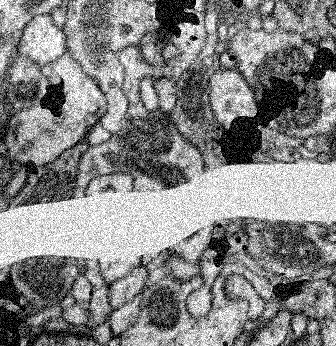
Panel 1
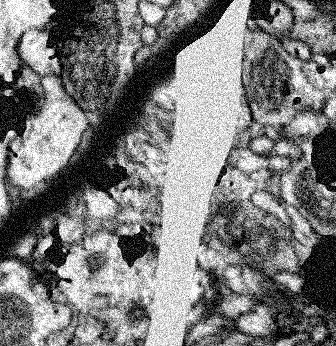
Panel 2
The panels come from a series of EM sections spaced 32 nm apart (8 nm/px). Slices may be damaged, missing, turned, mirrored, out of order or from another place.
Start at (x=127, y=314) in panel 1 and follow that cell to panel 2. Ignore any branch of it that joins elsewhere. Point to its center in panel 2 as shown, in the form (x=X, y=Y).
(x=69, y=231)

